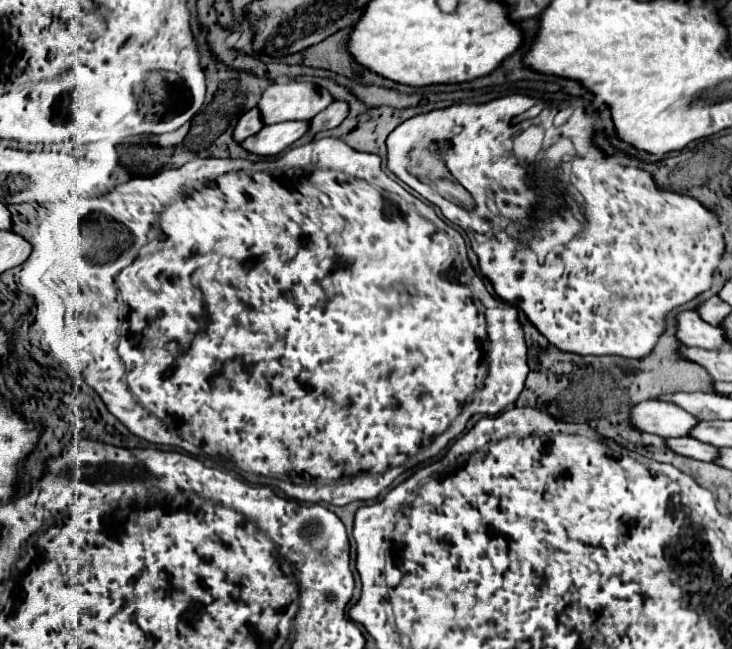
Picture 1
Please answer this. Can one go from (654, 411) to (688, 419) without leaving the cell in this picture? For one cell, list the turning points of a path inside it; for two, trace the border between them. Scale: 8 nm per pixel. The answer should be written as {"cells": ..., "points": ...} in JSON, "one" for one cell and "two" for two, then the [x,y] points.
{"cells":"one","points":[[671,419]]}

